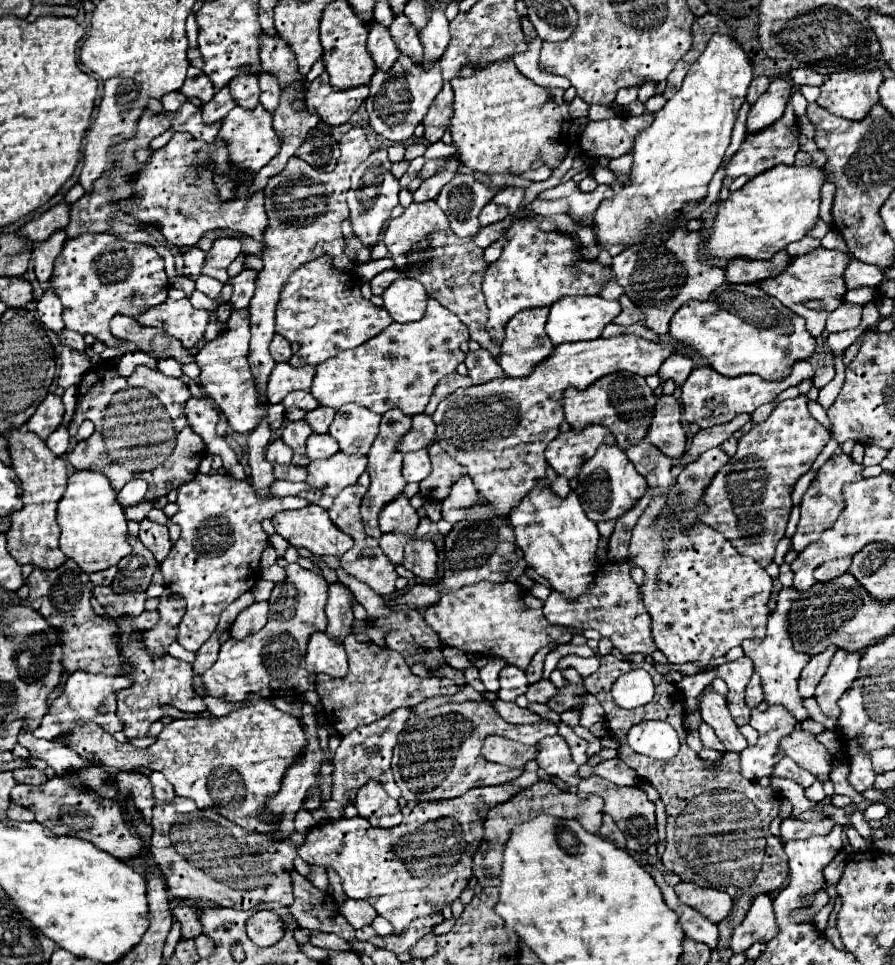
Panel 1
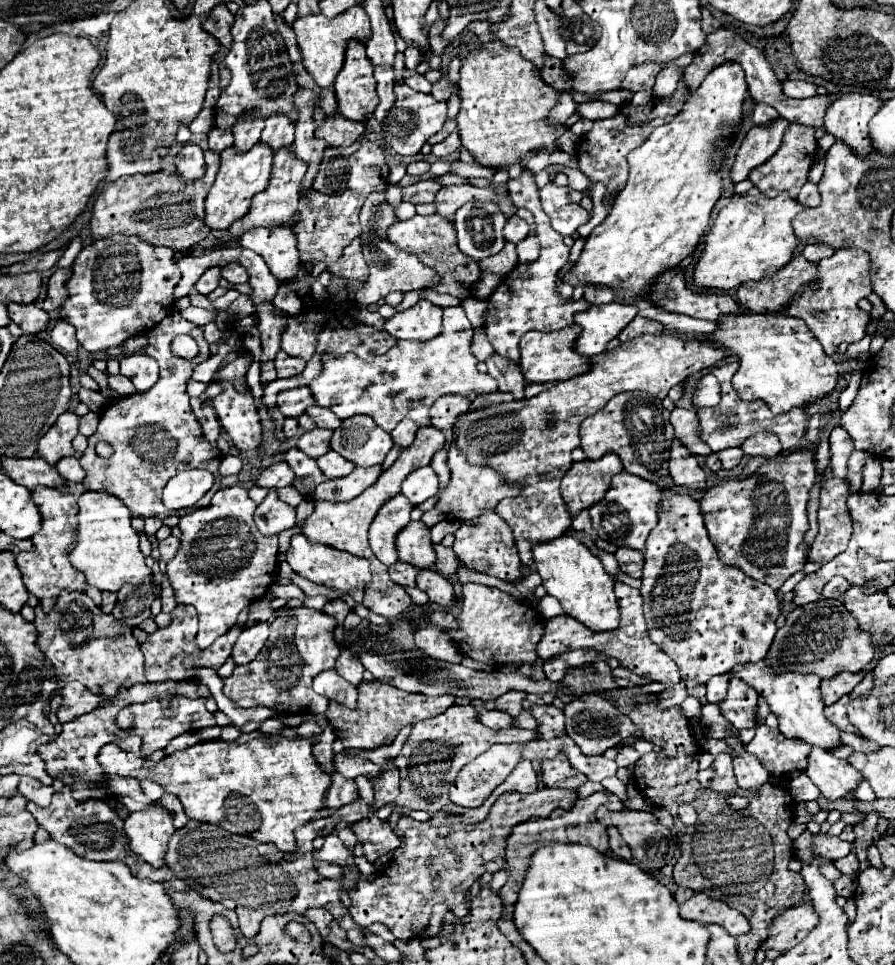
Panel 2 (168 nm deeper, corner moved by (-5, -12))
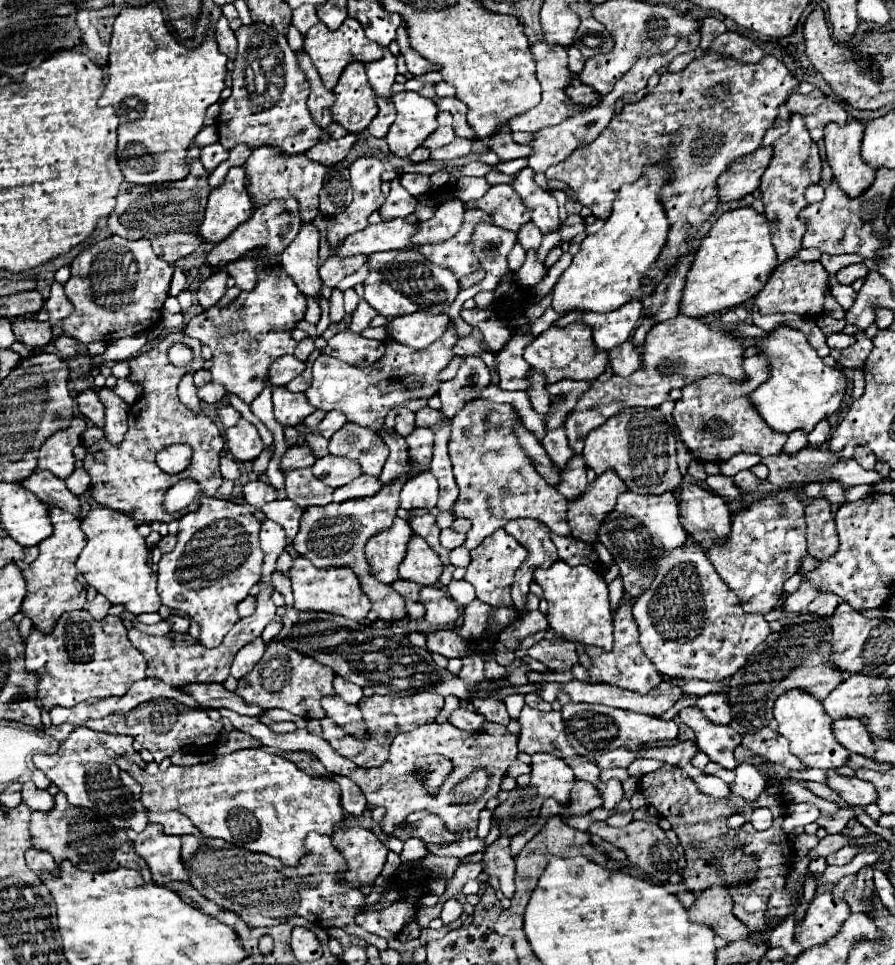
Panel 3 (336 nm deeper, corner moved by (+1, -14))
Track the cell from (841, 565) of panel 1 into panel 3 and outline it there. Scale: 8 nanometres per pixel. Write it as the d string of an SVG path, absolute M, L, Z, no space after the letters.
M820 594L814 602L810 602L808 612L814 612L818 616L832 616L838 604L840 598L836 598L836 594Z

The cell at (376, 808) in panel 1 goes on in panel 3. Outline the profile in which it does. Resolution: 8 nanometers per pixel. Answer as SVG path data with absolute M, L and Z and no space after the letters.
M362 826L338 828L332 834L334 848L346 858L346 872L342 878L358 888L362 884L374 884L380 874L388 848L378 840L378 836Z

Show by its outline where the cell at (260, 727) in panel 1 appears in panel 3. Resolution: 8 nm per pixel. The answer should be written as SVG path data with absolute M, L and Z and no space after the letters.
M262 748L236 750L230 754L216 756L210 762L194 764L194 766L170 764L166 772L158 772L154 776L146 774L138 764L126 760L124 756L116 758L116 766L128 772L142 786L142 804L148 810L158 810L158 812L180 810L192 820L192 824L204 836L222 838L250 852L270 854L286 866L296 866L298 860L308 852L304 848L304 836L310 830L316 830L320 834L332 834L334 824L338 824L344 818L344 810L340 808L340 788L334 780L308 776L294 762L276 754L268 754Z

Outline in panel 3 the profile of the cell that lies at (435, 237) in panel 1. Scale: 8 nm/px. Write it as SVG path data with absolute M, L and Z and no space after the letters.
M404 218L370 224L366 226L366 230L350 234L344 240L338 256L354 256L354 254L370 256L382 250L412 250L414 246L408 246L412 234L416 234L416 224L410 224Z

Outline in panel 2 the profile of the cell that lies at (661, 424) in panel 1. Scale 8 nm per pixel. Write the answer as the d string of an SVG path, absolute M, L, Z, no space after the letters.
M674 438L670 450L670 476L676 482L676 486L686 486L694 492L704 492L708 488L706 470L700 468L696 456L692 456L678 438Z

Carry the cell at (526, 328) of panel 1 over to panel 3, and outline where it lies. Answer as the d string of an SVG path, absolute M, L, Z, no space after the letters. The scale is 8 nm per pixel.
M576 322L570 324L566 328L558 328L552 326L546 332L542 332L540 336L536 336L536 340L524 348L524 360L540 374L546 376L546 382L558 382L564 378L570 380L594 380L598 378L608 362L608 352L598 350L592 344L592 332L586 324Z

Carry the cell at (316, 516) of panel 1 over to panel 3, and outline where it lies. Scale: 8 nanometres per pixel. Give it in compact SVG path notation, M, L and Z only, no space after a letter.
M296 556L292 568L288 570L288 576L292 580L294 590L294 608L296 610L322 610L340 614L344 618L352 620L366 620L366 614L370 610L368 596L360 590L360 580L352 570L348 568L316 568L308 558Z

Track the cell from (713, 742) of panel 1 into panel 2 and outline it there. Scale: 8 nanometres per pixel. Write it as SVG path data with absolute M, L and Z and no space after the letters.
M718 754L712 766L698 774L698 780L704 788L732 794L738 788L734 778L734 768L732 768L732 754Z

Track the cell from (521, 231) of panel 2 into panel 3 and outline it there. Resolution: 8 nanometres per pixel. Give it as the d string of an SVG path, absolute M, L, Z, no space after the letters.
M526 222L524 226L520 226L520 230L516 232L516 236L518 236L520 246L524 246L526 250L528 250L528 248L540 248L542 232L536 230L536 226L534 226L532 222Z

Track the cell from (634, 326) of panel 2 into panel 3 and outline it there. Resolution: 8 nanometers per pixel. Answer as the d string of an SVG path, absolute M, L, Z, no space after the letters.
M632 338L628 342L608 350L608 358L612 362L614 374L620 374L620 376L630 376L640 366L640 352L638 352L636 344L632 342Z

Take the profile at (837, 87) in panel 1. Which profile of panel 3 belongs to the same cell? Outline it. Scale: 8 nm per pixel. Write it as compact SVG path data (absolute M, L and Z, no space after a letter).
M848 120L846 124L828 124L824 128L826 158L840 188L848 196L860 196L874 180L874 170L860 156L864 124L860 120Z

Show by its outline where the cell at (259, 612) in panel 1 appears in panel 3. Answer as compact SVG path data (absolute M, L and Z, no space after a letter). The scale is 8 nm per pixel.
M262 636L254 638L252 642L248 642L248 646L242 646L242 648L238 650L238 654L234 656L230 674L232 674L234 678L244 678L244 676L254 668L254 664L262 658L264 650L266 650L266 644L264 644Z

